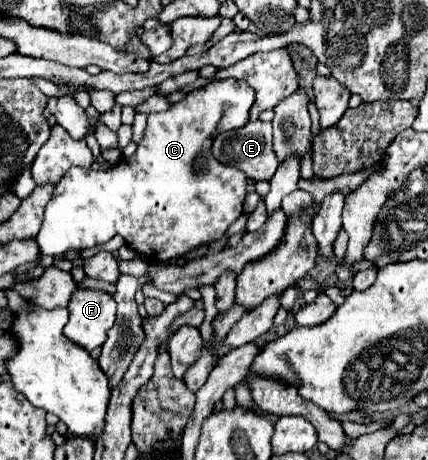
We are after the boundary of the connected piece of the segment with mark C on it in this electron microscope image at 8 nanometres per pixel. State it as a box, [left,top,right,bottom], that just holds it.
[36,78,254,262]

